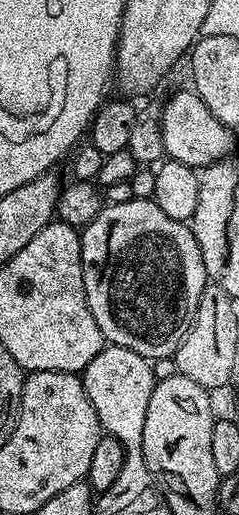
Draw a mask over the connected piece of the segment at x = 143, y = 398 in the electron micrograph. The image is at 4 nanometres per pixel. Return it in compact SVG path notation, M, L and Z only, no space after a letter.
M108 345L98 353L98 357L94 357L94 361L90 361L90 365L84 367L82 378L86 397L90 397L94 413L109 432L139 433L146 421L146 405L150 405L150 393L158 382L149 360L125 347Z

